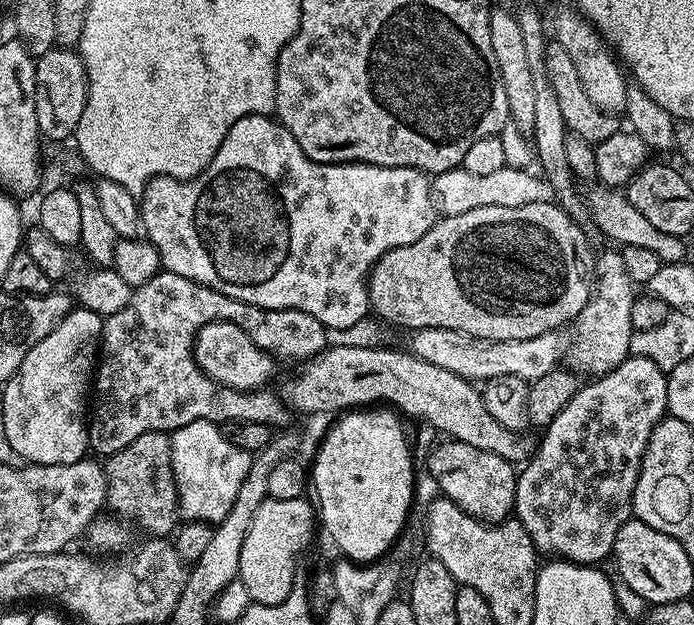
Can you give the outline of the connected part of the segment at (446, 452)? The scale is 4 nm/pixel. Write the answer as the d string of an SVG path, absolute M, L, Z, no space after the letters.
M448 438L428 456L428 472L441 488L443 499L452 500L463 512L483 520L485 524L499 524L509 519L516 507L517 469L509 460L490 454L490 450L478 450L478 446L466 446L466 442Z

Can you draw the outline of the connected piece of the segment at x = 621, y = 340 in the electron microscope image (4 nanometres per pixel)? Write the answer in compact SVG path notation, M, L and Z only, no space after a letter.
M619 250L604 252L595 257L594 279L586 306L570 325L572 341L567 341L562 353L567 367L584 378L604 376L614 370L630 355L630 338L634 331L630 322L630 310L638 295L637 285L632 283Z

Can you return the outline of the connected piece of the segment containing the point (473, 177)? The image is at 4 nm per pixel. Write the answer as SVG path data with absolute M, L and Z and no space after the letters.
M461 166L435 173L430 183L440 216L466 214L466 210L478 210L478 206L530 206L530 202L549 202L554 196L547 180L527 168L506 166L491 174L470 174L470 170Z

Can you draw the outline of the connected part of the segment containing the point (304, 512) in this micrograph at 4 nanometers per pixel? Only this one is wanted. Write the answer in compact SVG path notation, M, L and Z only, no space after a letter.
M269 496L258 506L258 511L251 519L250 530L247 530L245 541L242 542L242 552L239 555L239 580L246 586L246 594L253 604L278 606L286 602L286 598L297 587L298 566L300 555L308 548L312 535L318 532L318 512L311 499L299 496L298 498L274 498Z

